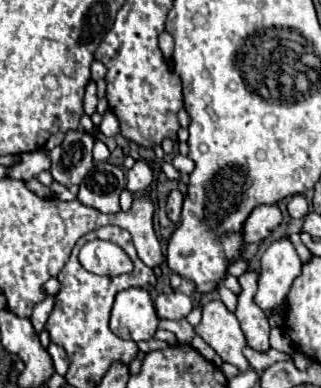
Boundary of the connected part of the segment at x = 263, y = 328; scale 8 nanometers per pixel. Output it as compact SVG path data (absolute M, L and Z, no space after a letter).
M252 270L244 272L238 280L242 286L242 294L238 296L238 308L236 308L236 318L240 320L240 326L246 334L248 346L254 350L268 350L268 334L270 334L270 324L264 316L264 312L254 304L254 294L256 294L256 274Z

